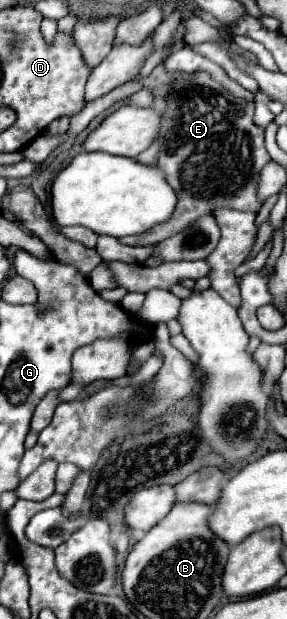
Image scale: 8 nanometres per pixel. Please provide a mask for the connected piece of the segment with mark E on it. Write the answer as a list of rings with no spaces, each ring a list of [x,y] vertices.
[[[159,63],[147,77],[139,79],[139,81],[129,81],[125,85],[119,85],[117,89],[109,91],[105,95],[105,99],[95,99],[93,103],[87,103],[85,109],[77,115],[77,119],[71,119],[69,131],[61,137],[37,137],[33,143],[29,143],[23,149],[23,157],[33,161],[33,163],[43,163],[45,157],[61,143],[65,141],[69,135],[77,135],[79,131],[83,131],[89,121],[93,117],[97,117],[99,113],[103,113],[105,109],[109,109],[113,103],[123,101],[127,95],[131,95],[133,91],[141,91],[141,89],[149,89],[153,91],[153,105],[151,107],[165,107],[159,109],[159,117],[161,117],[161,125],[159,125],[159,137],[153,139],[153,143],[135,157],[137,163],[141,165],[157,165],[167,183],[171,185],[171,189],[177,195],[177,207],[171,215],[169,221],[159,223],[155,227],[151,227],[149,231],[141,233],[137,239],[139,243],[135,243],[135,237],[123,237],[119,239],[123,245],[151,245],[151,243],[159,243],[163,239],[167,239],[169,235],[175,235],[177,231],[183,231],[189,223],[193,223],[197,217],[211,213],[215,207],[231,207],[237,211],[257,211],[261,207],[261,203],[255,197],[255,189],[257,189],[257,175],[261,171],[261,167],[271,159],[269,153],[263,147],[263,129],[257,127],[251,119],[253,119],[253,103],[235,99],[233,95],[229,95],[217,81],[213,81],[205,71],[195,71],[195,73],[179,73],[179,71],[165,71],[165,63]]]

